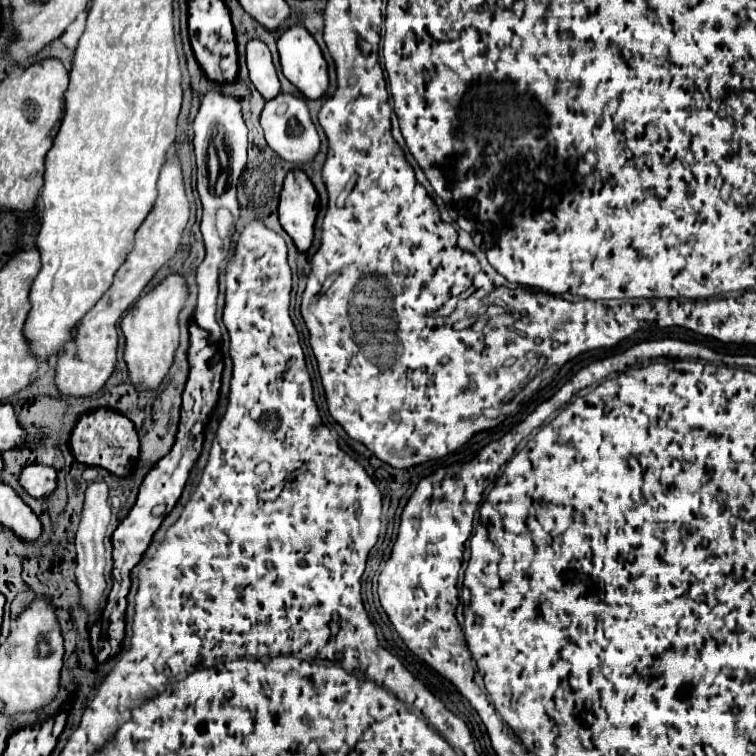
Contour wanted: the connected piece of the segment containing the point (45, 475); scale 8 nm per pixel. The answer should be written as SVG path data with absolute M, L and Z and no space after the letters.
M29 465L21 471L21 487L35 499L47 499L57 489L57 473L47 465Z

